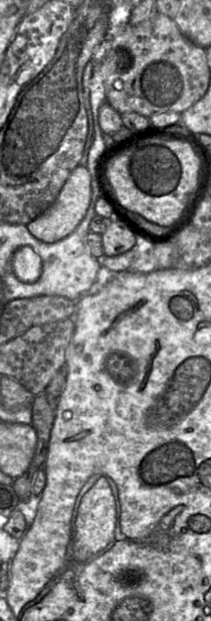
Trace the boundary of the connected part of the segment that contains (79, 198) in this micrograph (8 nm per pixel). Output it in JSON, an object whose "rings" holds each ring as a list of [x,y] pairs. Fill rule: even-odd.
{"rings":[[[78,165],[70,174],[55,202],[26,227],[38,240],[57,242],[70,235],[82,221],[91,201],[91,175]]]}

